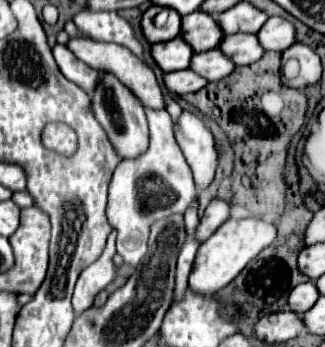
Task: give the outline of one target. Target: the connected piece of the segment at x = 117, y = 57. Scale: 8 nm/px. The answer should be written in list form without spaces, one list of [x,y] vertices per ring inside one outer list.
[[[70,37],[66,47],[86,65],[90,65],[92,69],[100,71],[100,73],[112,73],[120,83],[124,83],[144,105],[152,107],[152,109],[164,109],[164,101],[162,101],[162,87],[156,81],[156,75],[152,73],[150,67],[144,67],[144,63],[138,63],[136,55],[132,55],[126,47],[120,47],[116,43],[98,43],[92,39],[84,39],[84,37]]]

